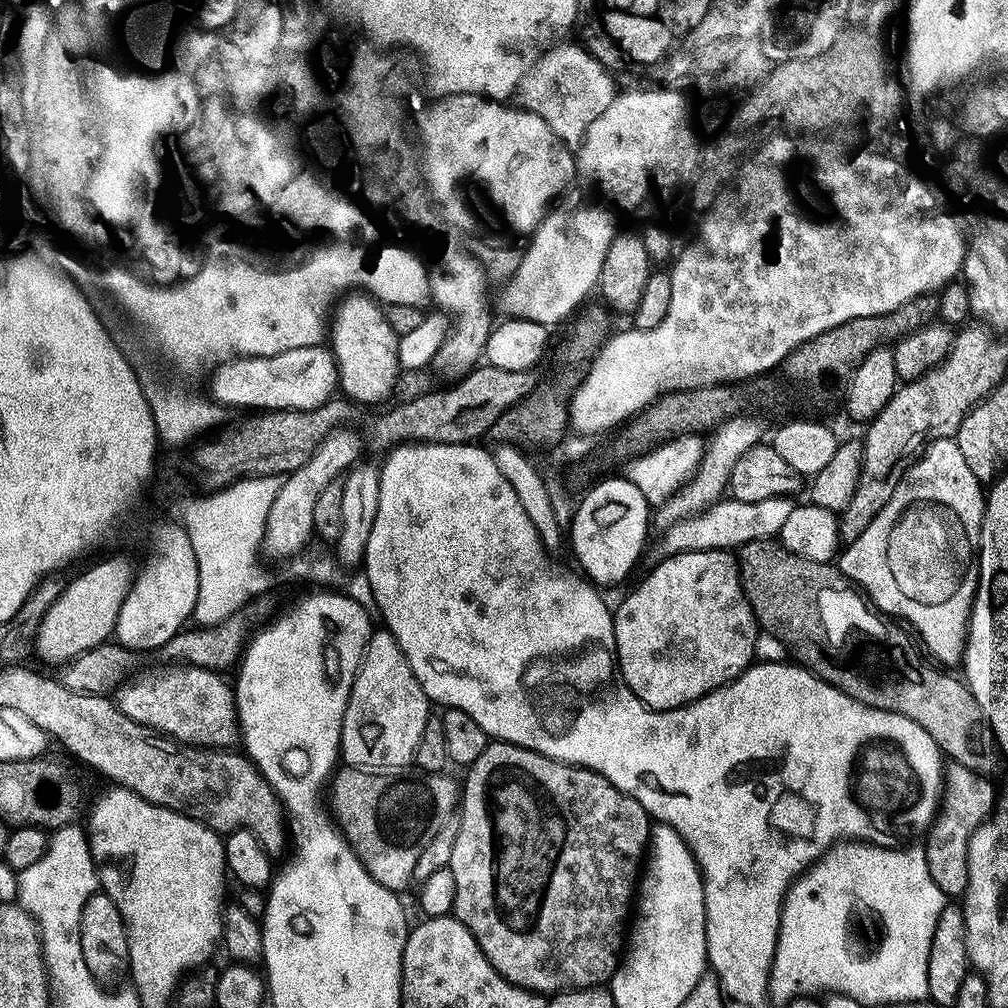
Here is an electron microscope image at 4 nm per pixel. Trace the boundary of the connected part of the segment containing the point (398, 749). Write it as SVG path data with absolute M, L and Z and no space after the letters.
M387 630L373 631L368 640L368 648L360 661L360 669L352 683L348 695L348 705L344 711L344 721L340 731L340 751L345 765L369 770L404 770L416 759L416 747L422 738L422 730L430 715L430 701L420 689L420 683L414 678L408 660L402 654L398 642Z

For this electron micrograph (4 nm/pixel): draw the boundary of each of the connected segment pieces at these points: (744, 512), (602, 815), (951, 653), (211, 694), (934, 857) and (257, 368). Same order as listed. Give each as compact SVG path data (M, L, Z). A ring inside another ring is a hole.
M785 496L762 499L761 502L742 502L732 497L725 500L722 498L696 516L673 524L670 534L678 538L676 546L679 551L704 551L712 548L720 551L736 550L746 542L771 539L779 535L794 508L793 499Z
M489 742L486 750L478 754L472 764L467 765L468 777L462 780L462 795L458 800L460 824L455 825L456 837L450 850L448 869L453 874L453 906L451 911L474 934L482 954L494 966L494 970L511 984L525 988L528 992L555 994L565 988L591 988L605 983L615 972L622 956L622 945L626 940L626 921L634 904L634 893L638 888L638 877L650 839L650 817L630 794L618 790L602 774L576 764L567 764L544 756L517 744Z
M955 439L939 440L924 449L902 482L898 482L894 494L890 494L890 502L878 510L878 518L874 518L860 537L851 541L838 556L841 574L885 617L901 616L909 620L916 627L915 635L924 639L925 646L944 666L959 665L964 659L968 619L972 599L976 596L976 579L980 577L978 545L985 503L982 481L974 478L970 466L966 466L966 458L962 458L962 450L958 450Z
M179 662L160 667L164 668L137 671L115 689L114 703L120 712L126 714L126 718L166 736L173 736L184 744L198 744L206 748L235 745L232 743L235 740L237 743L238 725L233 685L229 681L227 684L220 677L223 675L211 668L195 668L192 664Z
M949 763L944 774L944 791L936 818L932 822L931 828L926 833L928 841L922 844L922 851L926 858L926 866L930 870L930 878L934 878L934 886L942 890L945 897L963 897L968 885L968 847L972 832L980 824L984 823L992 814L996 807L996 797L998 795L997 785L992 785L993 781L987 776L979 776L976 772L971 772L969 768L962 764Z
M320 344L302 346L298 350L282 350L273 356L237 356L213 367L211 399L225 409L244 410L292 409L308 411L322 406L338 388L336 360L331 351Z

